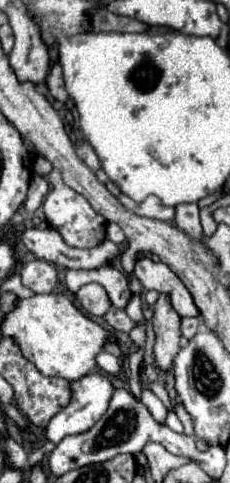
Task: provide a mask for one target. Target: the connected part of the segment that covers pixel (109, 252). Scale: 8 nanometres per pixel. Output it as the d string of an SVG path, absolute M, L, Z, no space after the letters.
M30 227L20 231L16 235L16 241L24 243L38 259L66 269L98 269L118 255L118 245L108 239L92 249L70 247L56 229Z

